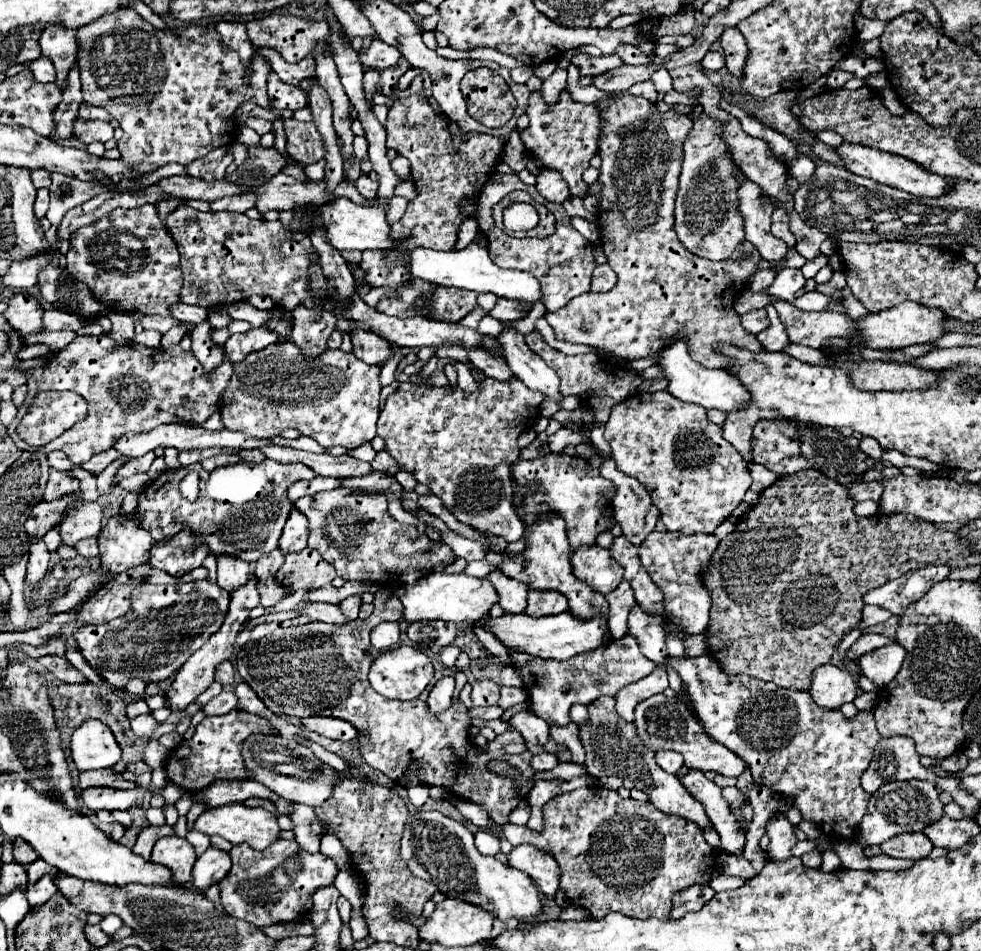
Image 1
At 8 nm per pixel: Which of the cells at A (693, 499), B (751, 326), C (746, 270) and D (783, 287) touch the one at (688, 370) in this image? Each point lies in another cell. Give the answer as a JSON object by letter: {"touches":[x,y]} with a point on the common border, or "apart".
{"A":{"touches":[685,401]},"B":"apart","C":{"touches":[691,355]},"D":"apart"}

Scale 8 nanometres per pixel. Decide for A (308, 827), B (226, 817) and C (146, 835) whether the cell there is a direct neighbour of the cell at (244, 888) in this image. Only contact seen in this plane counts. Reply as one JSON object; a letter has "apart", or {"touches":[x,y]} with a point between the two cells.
{"A":{"touches":[304,848]},"B":{"touches":[257,850]},"C":"apart"}

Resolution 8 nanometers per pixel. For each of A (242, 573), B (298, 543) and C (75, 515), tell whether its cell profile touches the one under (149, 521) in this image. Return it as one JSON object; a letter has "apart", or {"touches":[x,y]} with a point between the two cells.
{"A":{"touches":[236,558]},"B":{"touches":[283,528]},"C":"apart"}

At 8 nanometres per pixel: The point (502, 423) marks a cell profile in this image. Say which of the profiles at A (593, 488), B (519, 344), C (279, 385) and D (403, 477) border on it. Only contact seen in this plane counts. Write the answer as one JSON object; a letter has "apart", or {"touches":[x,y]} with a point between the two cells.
{"A":{"touches":[509,472]},"B":{"touches":[528,386]},"C":{"touches":[376,422]},"D":{"touches":[410,472]}}

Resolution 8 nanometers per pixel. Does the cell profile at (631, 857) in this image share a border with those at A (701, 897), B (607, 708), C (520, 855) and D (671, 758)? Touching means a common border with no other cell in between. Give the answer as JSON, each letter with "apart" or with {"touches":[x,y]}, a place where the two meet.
{"A":{"touches":[681,890]},"B":{"touches":[675,814]},"C":{"touches":[548,854]},"D":"apart"}

